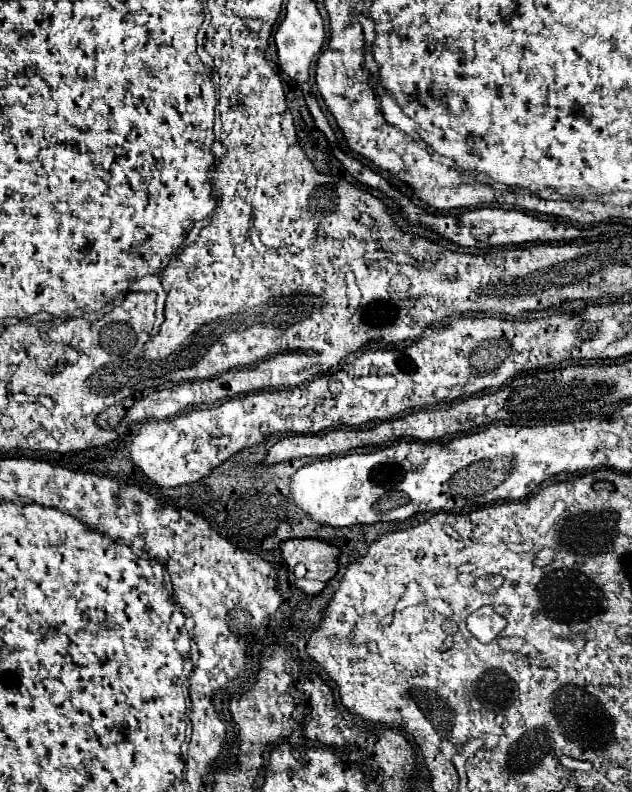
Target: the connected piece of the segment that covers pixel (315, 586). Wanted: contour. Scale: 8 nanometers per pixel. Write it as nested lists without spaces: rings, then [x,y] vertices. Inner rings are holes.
[[[304,538],[304,540],[286,540],[280,546],[282,558],[288,568],[294,568],[298,562],[306,566],[306,576],[300,580],[292,580],[292,584],[308,596],[320,594],[326,582],[336,574],[336,560],[338,560],[338,548],[324,540],[316,538]]]

